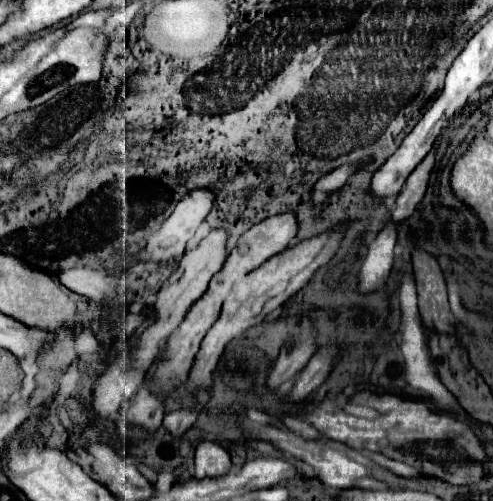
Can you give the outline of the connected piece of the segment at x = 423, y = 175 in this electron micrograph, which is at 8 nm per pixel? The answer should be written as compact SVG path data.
M438 135L432 151L422 159L422 163L412 171L412 175L406 179L406 185L404 189L400 191L398 195L398 201L396 201L396 209L394 209L394 215L392 219L394 221L404 221L406 217L412 215L412 211L416 209L416 205L420 203L420 199L424 197L426 193L426 187L428 187L428 181L430 181L430 173L434 169L434 157L436 157L436 149L442 141L442 135Z

